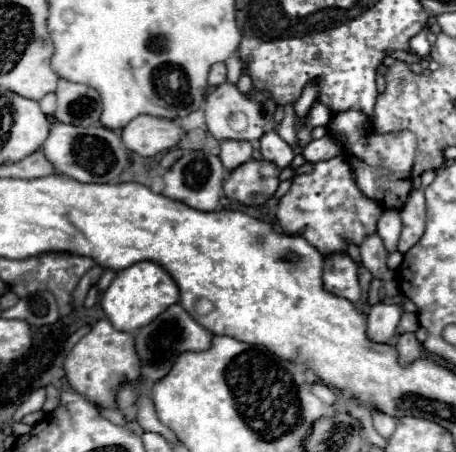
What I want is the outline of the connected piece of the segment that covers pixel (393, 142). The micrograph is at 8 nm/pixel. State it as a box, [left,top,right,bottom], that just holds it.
[328,109,416,209]

